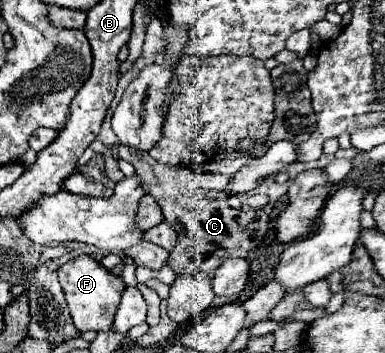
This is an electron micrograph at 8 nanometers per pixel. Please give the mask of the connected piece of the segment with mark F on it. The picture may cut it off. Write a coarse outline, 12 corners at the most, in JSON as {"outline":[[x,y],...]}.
{"outline":[[94,257],[58,269],[72,321],[110,331],[124,281]]}

